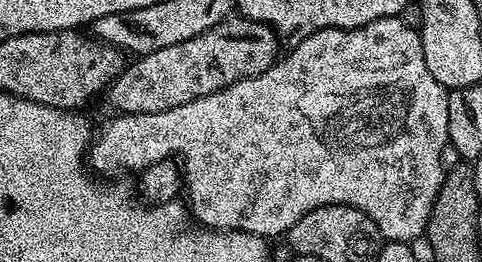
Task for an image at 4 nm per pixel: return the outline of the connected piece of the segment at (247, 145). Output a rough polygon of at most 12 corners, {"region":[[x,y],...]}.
{"region":[[402,16],[89,146],[178,159],[204,229],[348,205],[415,243],[449,90]]}

